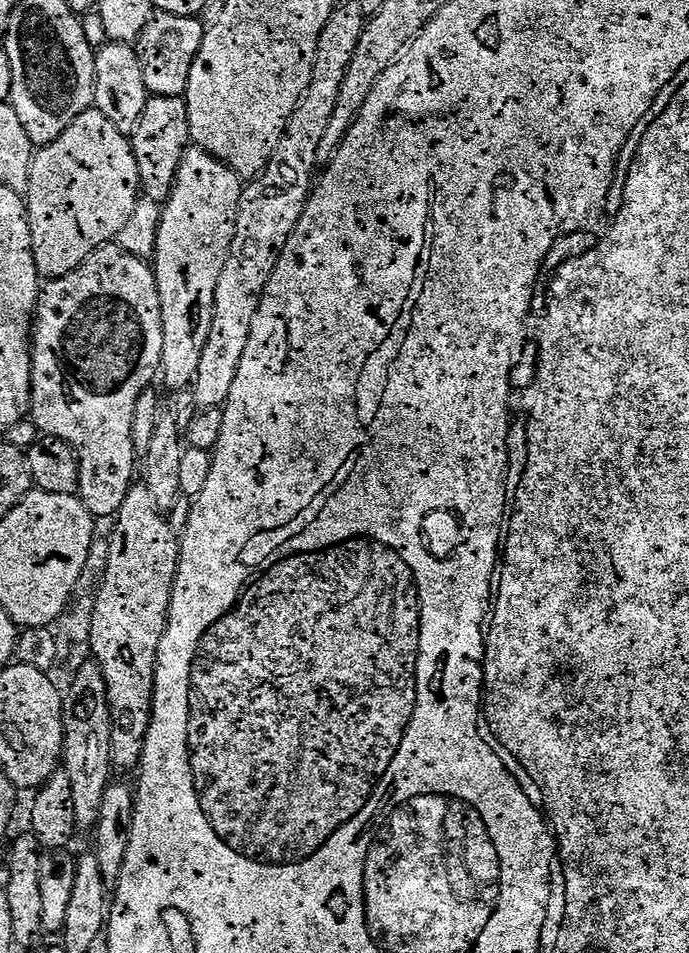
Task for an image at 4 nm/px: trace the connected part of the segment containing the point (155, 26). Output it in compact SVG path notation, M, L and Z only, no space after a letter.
M157 11L146 22L146 26L142 30L140 39L134 49L144 69L145 86L152 96L183 96L190 78L192 60L198 54L200 43L204 41L206 28L205 25L200 25L200 22L194 16L179 16L178 14L161 11Z

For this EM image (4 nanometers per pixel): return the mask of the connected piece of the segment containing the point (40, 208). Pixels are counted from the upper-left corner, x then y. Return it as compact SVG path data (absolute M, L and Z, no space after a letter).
M97 110L83 112L55 142L43 145L32 158L30 182L28 183L28 191L26 193L26 207L28 209L28 225L30 226L30 234L32 235L32 253L34 254L37 273L44 278L64 276L66 273L76 269L94 250L98 250L103 244L113 243L117 234L122 230L122 226L126 226L130 214L134 214L134 206L136 205L139 192L138 162L132 153L131 139L127 135L120 133L114 124L108 121Z

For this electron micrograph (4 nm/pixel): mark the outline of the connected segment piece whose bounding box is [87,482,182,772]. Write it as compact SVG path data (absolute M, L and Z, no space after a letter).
M143 482L133 483L114 517L116 529L109 539L109 565L106 569L101 592L94 606L93 626L87 643L92 648L91 659L102 670L108 687L108 705L112 715L110 750L112 767L124 772L139 769L146 734L152 721L152 693L156 691L156 655L162 634L168 629L168 611L172 605L172 587L176 571L180 568L182 544L177 533L166 519L165 513L155 506L150 490Z

